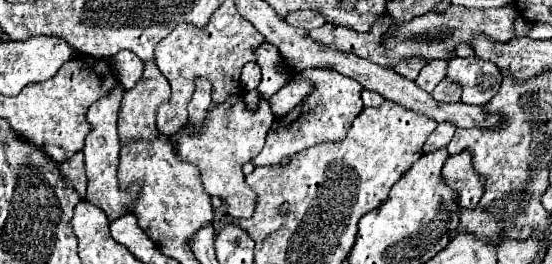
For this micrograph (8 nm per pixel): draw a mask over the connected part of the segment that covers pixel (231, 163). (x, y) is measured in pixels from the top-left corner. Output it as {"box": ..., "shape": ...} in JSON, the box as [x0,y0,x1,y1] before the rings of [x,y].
{"box":[168,78,274,218],"shape":[[[198,78],[194,82],[194,94],[188,102],[188,114],[194,118],[194,122],[202,122],[206,118],[206,134],[202,138],[168,138],[174,146],[178,156],[184,162],[190,162],[200,168],[200,176],[204,182],[204,190],[210,196],[218,196],[226,202],[228,214],[234,218],[250,218],[256,208],[256,194],[246,186],[242,166],[250,162],[264,146],[264,138],[274,122],[274,114],[266,100],[262,100],[262,106],[250,114],[246,106],[242,106],[242,96],[232,94],[222,106],[212,106],[210,98],[210,82]]]}

